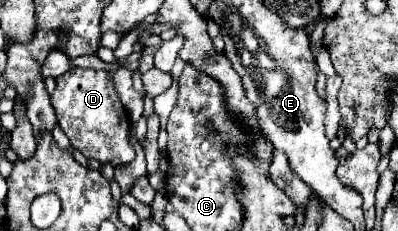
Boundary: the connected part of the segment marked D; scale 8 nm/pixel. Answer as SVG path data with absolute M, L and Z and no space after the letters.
M71 68L55 80L57 88L51 96L51 106L55 108L59 126L67 134L71 146L99 164L109 162L113 166L121 166L133 162L135 150L129 142L129 114L115 92L109 72Z

